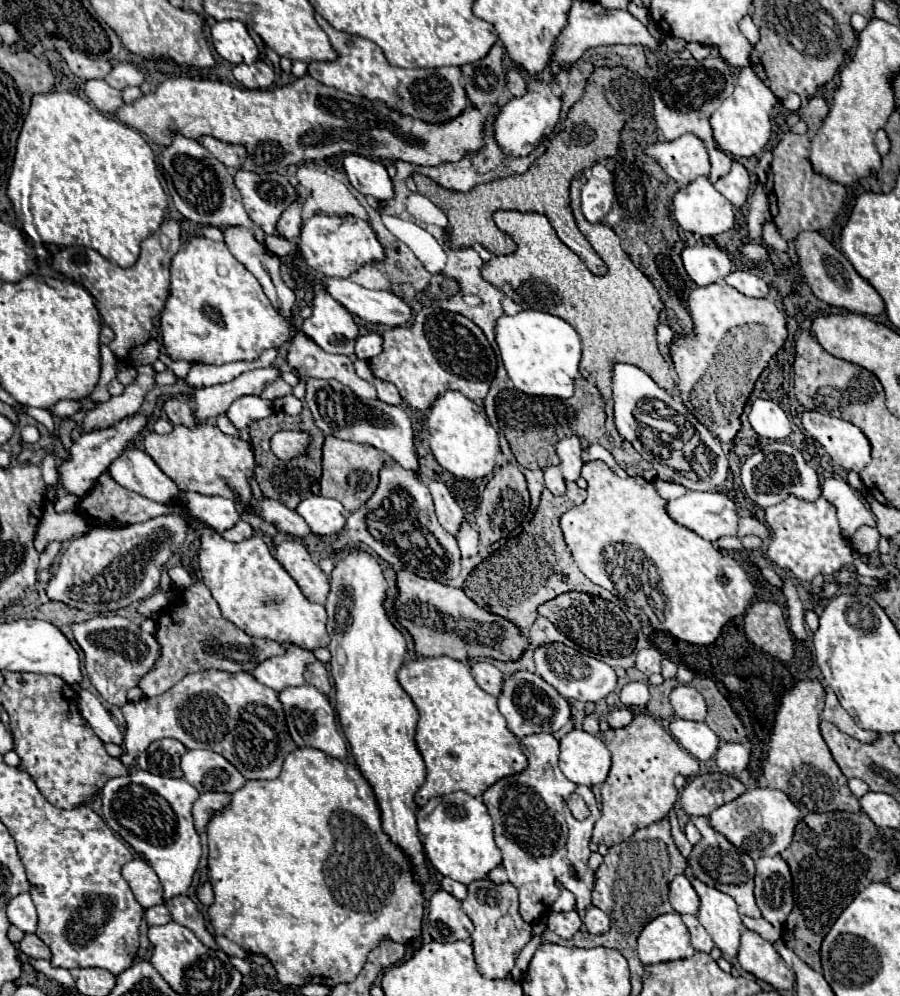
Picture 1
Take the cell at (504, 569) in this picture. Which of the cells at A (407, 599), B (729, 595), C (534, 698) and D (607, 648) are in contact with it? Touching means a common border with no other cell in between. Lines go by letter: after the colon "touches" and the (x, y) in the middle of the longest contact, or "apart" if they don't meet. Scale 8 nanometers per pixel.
A: touches (489, 612)
B: touches (573, 556)
C: apart
D: touches (564, 593)

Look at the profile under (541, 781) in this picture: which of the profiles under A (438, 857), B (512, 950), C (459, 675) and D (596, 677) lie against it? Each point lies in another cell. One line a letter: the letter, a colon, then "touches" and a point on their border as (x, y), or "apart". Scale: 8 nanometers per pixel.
A: touches (492, 836)
B: touches (518, 896)
C: touches (512, 773)
D: apart

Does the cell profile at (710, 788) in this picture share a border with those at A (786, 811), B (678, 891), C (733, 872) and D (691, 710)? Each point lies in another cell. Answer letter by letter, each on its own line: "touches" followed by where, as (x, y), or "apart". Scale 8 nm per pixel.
A: touches (728, 801)
B: apart
C: touches (697, 815)
D: apart

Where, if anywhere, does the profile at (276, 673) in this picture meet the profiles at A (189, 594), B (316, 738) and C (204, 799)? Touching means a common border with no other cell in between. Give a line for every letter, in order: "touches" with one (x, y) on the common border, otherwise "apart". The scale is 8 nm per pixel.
A: touches (267, 658)
B: touches (292, 686)
C: apart

